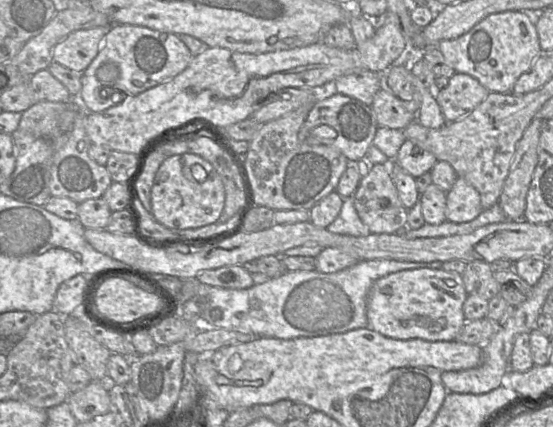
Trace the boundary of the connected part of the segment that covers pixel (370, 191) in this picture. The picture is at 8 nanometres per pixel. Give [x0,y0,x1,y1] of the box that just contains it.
[353,164,408,234]

